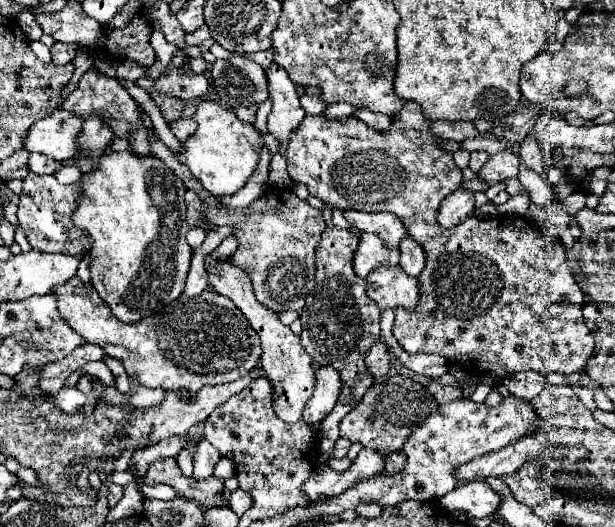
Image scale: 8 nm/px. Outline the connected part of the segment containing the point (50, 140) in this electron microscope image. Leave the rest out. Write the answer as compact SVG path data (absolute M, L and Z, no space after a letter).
M65 109L53 111L49 117L37 121L25 137L27 151L39 151L53 159L65 161L77 155L79 133L85 119L77 117L77 113L69 113Z

